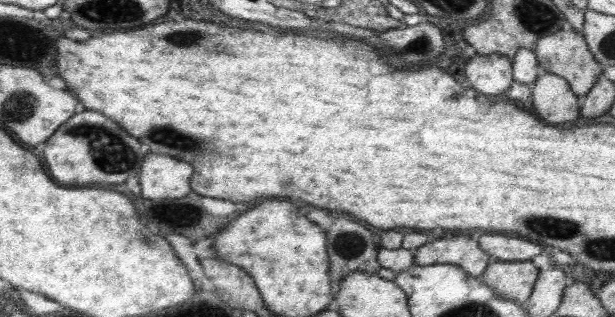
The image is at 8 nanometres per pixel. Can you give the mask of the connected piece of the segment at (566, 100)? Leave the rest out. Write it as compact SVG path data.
M541 72L531 85L533 113L549 123L575 123L580 116L579 98L567 80L549 72Z

